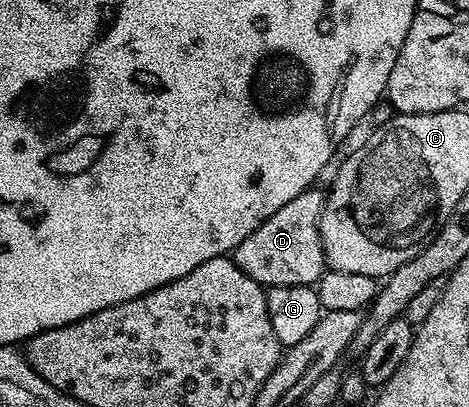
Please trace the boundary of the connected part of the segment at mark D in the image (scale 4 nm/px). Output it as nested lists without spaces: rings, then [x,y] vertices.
[[[317,187],[305,189],[291,203],[279,207],[275,215],[271,215],[239,247],[233,250],[231,259],[243,271],[243,275],[251,275],[255,283],[262,287],[299,287],[300,285],[316,286],[322,275],[327,272],[325,252],[321,242],[319,223],[321,212],[325,206],[326,194]]]

